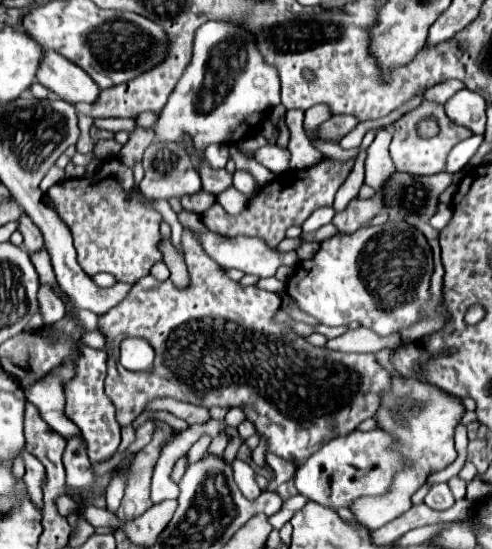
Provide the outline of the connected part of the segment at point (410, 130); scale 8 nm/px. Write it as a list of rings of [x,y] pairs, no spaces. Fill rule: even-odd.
[[[422,101],[420,107],[416,107],[414,111],[406,113],[404,117],[400,117],[396,123],[394,123],[394,141],[390,143],[390,157],[396,165],[396,171],[400,173],[410,173],[410,175],[434,175],[434,173],[440,173],[444,171],[444,165],[446,165],[446,155],[450,153],[450,149],[472,137],[472,131],[462,127],[462,125],[456,125],[448,119],[448,115],[444,113],[444,107],[434,103],[434,101]],[[434,115],[438,119],[438,125],[440,125],[440,133],[436,137],[430,137],[430,139],[420,139],[416,135],[416,123],[424,117],[430,117]]]

